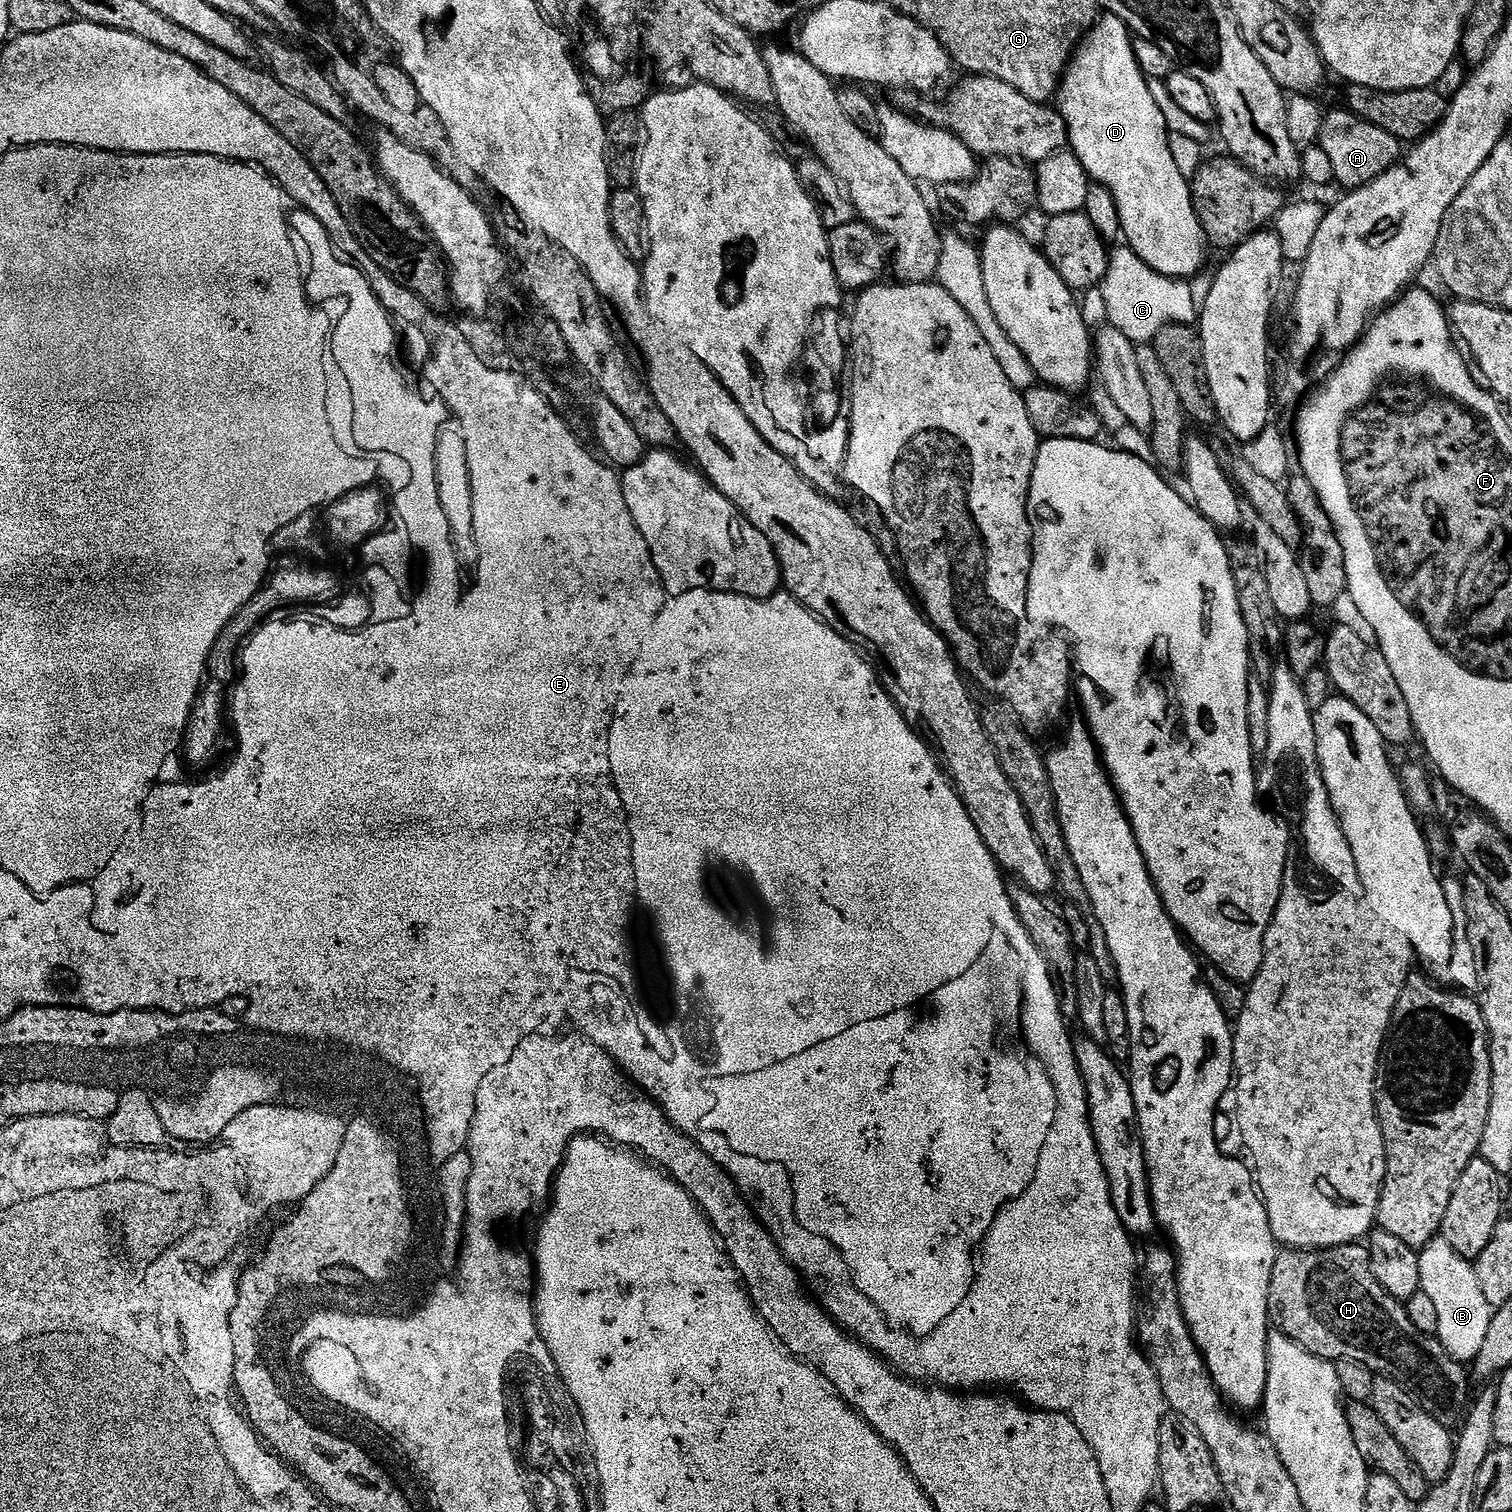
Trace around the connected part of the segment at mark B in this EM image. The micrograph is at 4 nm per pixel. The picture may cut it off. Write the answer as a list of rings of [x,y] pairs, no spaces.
[[[1428,1246],[1419,1253],[1420,1261],[1418,1262],[1418,1270],[1420,1271],[1420,1291],[1426,1294],[1426,1298],[1432,1303],[1432,1309],[1436,1315],[1436,1330],[1435,1335],[1440,1336],[1440,1344],[1449,1352],[1450,1355],[1456,1359],[1456,1362],[1464,1362],[1460,1360],[1468,1360],[1468,1362],[1475,1361],[1478,1350],[1482,1350],[1482,1341],[1486,1338],[1486,1330],[1492,1321],[1493,1309],[1489,1308],[1488,1303],[1482,1298],[1482,1290],[1478,1286],[1478,1278],[1476,1277],[1475,1267],[1469,1261],[1464,1260],[1456,1252],[1449,1252],[1443,1246]]]

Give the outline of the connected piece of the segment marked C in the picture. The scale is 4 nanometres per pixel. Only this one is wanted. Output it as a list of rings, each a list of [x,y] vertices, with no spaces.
[[[1127,246],[1113,247],[1110,252],[1110,282],[1100,285],[1102,298],[1106,298],[1107,323],[1118,328],[1133,344],[1152,344],[1158,330],[1171,324],[1195,325],[1198,320],[1198,296],[1192,293],[1188,280],[1175,280],[1158,274],[1134,250]]]

